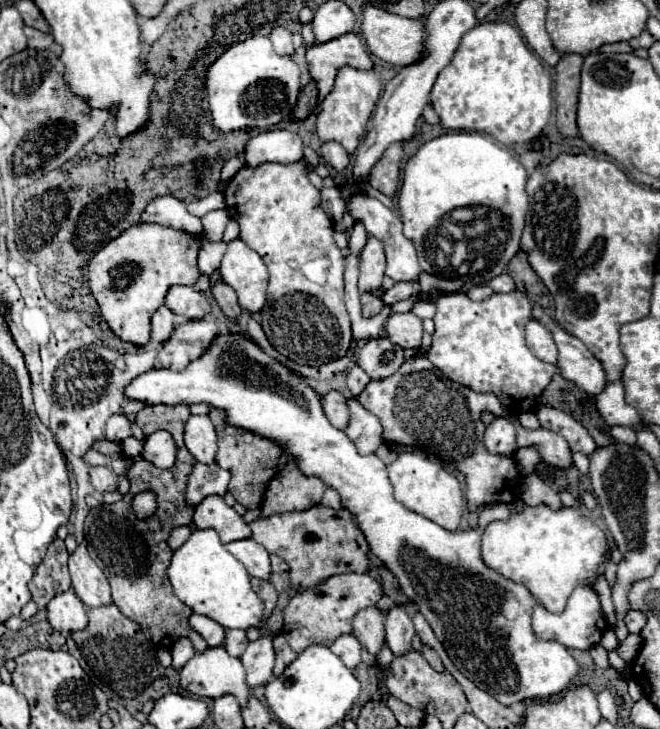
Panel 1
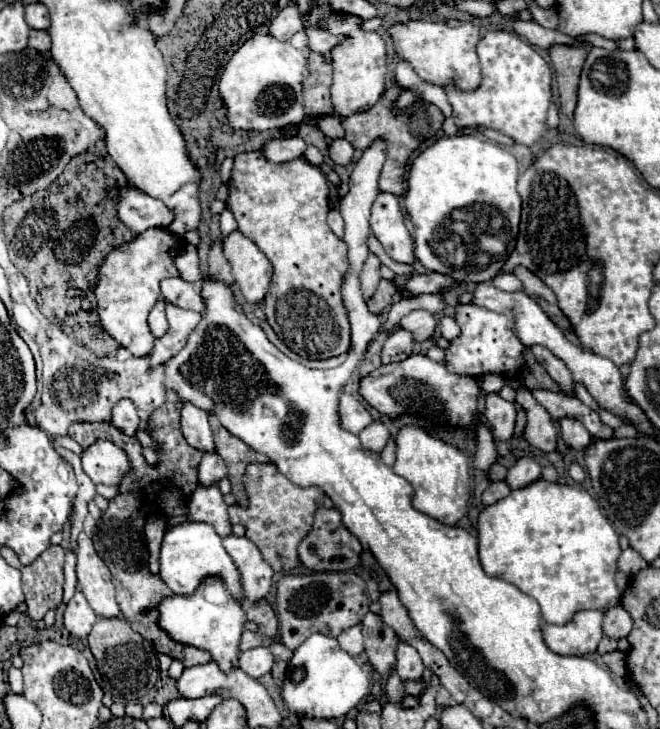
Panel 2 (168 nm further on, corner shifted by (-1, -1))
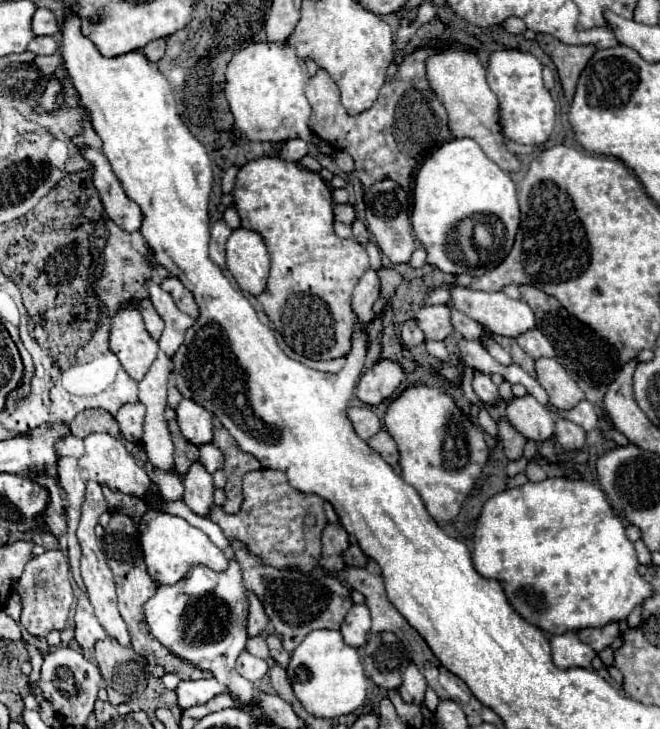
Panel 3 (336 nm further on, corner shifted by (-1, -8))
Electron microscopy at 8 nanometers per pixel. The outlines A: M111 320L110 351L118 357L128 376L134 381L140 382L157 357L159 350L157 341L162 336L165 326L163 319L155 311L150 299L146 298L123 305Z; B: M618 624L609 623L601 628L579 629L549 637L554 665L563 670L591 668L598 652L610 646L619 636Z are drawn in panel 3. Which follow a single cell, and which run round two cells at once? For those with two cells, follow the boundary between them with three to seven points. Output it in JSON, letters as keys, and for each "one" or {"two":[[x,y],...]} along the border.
{"A":{"two":[[136,301],[135,303],[141,314],[145,330],[156,342]]},"B":{"two":[[575,632],[585,643],[596,654]]}}

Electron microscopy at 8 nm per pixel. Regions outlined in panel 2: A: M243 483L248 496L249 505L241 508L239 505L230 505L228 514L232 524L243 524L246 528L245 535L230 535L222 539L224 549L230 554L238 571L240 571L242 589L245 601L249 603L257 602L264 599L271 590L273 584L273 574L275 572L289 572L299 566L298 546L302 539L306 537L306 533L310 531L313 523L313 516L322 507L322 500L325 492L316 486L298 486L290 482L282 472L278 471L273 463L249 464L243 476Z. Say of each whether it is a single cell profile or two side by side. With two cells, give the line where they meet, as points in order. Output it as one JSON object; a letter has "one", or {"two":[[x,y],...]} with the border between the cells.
{"A":{"two":[[244,535],[259,549],[261,556],[274,572]]}}

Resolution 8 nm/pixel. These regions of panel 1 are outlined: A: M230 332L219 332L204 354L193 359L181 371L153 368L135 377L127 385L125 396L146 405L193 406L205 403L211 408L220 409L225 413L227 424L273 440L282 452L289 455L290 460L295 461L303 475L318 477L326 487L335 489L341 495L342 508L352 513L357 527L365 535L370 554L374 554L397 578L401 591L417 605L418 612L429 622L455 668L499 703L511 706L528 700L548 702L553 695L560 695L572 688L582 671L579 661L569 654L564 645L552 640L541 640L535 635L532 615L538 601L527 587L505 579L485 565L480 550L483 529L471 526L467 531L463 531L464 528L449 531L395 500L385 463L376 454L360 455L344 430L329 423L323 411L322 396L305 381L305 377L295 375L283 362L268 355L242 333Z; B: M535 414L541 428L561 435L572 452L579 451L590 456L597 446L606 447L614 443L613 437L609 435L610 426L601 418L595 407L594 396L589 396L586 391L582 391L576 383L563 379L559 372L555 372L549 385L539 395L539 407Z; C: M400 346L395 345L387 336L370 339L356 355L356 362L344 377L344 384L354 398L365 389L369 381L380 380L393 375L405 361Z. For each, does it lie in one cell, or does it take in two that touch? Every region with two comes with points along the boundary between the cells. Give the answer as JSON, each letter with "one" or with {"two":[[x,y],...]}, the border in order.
{"A":"one","B":{"two":[[539,406],[547,405],[564,410],[581,424],[598,445]]},"C":{"two":[[355,362],[363,370],[372,379]]}}

